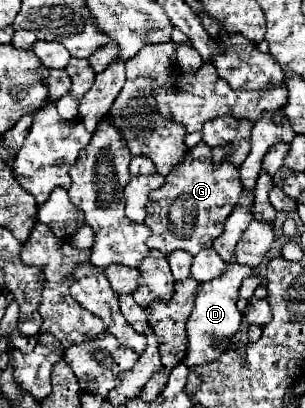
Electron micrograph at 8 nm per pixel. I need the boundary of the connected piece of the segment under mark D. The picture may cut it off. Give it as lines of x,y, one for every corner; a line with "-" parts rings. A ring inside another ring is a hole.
231,263
231,265
227,265
227,271
221,277
215,277
213,281
207,281
207,283
201,283
197,299
195,299
193,313
187,321
189,347
187,347
187,355
183,361
187,367
203,365
209,359
219,359
219,355
223,351
215,351
215,347
211,347
211,343
215,343
215,339
223,339
223,335
233,337
237,333
237,329
241,325
241,313
237,309
239,287
241,287
241,281
251,273
253,273
251,267
241,267
237,263

